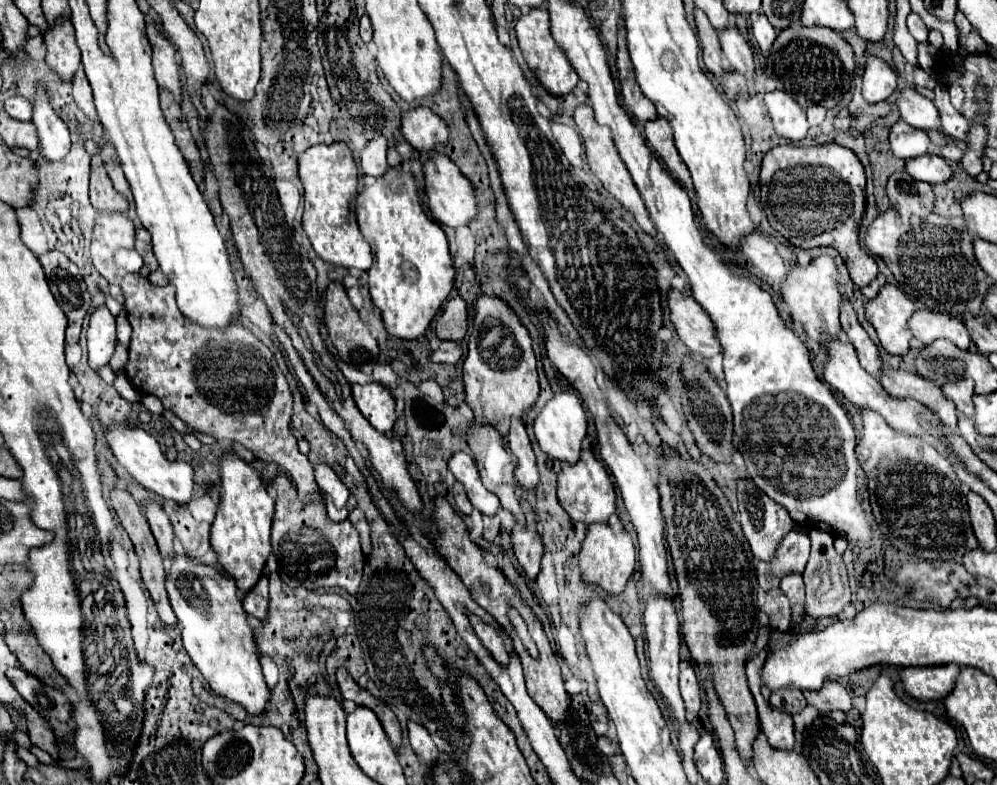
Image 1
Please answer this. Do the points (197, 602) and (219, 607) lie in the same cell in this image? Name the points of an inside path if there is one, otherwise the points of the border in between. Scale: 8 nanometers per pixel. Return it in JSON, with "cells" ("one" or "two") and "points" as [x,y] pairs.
{"cells":"one","points":[[208,610]]}

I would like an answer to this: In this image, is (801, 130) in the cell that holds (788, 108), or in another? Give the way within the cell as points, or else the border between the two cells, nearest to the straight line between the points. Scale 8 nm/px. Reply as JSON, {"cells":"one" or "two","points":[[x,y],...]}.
{"cells":"one","points":[[793,129]]}

